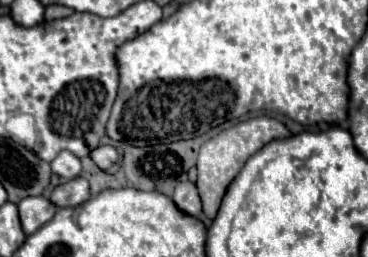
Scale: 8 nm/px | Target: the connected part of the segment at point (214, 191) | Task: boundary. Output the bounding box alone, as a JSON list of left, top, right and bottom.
[196,116,290,218]

